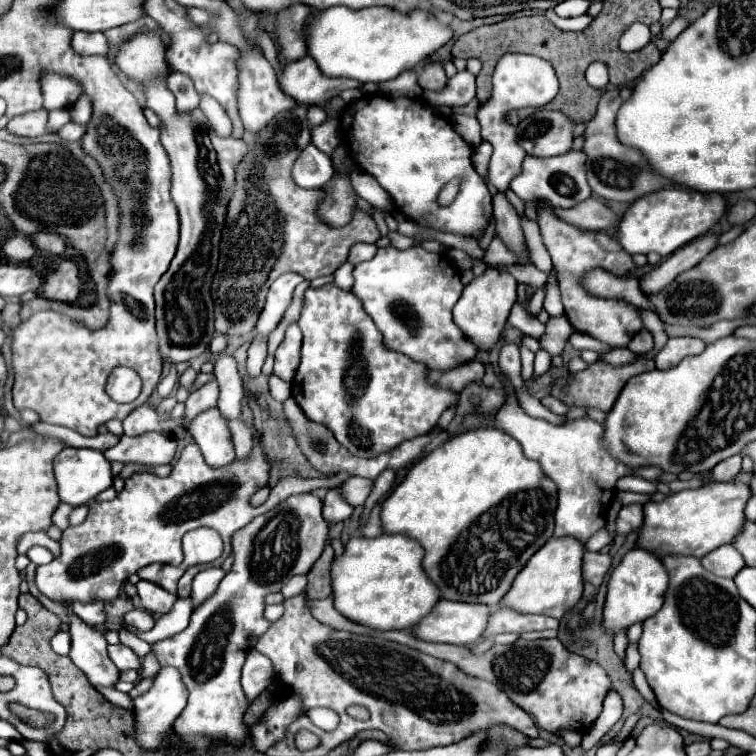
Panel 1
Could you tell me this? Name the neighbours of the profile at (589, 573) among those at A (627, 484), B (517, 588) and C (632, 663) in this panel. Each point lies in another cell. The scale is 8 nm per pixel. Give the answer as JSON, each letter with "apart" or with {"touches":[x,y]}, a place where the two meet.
{"A":"apart","B":{"touches":[581,566]},"C":"apart"}

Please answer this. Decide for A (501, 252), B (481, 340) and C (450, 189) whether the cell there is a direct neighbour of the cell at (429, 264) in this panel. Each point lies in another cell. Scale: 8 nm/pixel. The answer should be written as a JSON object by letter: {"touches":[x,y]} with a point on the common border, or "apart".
{"A":"apart","B":{"touches":[458,325]},"C":"apart"}

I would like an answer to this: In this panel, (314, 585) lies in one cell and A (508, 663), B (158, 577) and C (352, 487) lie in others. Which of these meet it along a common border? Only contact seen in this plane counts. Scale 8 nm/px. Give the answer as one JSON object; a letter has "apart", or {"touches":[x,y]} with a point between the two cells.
{"A":{"touches":[317,599]},"B":"apart","C":"apart"}

